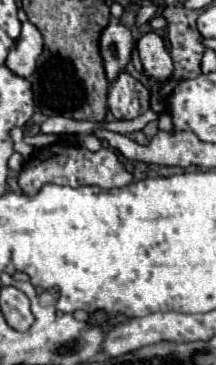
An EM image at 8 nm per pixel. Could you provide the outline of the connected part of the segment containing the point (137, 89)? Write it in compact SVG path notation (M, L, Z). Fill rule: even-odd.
M124 70L114 82L110 82L108 108L118 120L136 118L150 108L150 92L140 80Z

